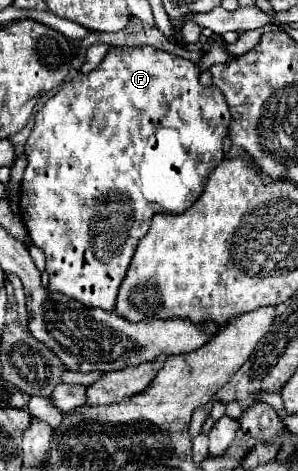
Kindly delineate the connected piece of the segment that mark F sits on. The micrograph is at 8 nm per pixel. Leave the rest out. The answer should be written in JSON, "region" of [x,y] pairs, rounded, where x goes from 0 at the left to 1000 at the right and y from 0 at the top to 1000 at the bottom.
{"region":[[[473,98],[473,102],[372,102],[346,132],[305,149],[299,157],[265,153],[245,170],[218,174],[211,187],[178,200],[151,225],[117,246],[117,268],[91,293],[84,306],[84,331],[91,352],[70,382],[70,408],[64,408],[64,454],[77,463],[77,476],[97,493],[104,514],[144,531],[158,552],[158,582],[164,582],[164,620],[205,620],[285,654],[346,654],[359,662],[386,658],[386,637],[399,607],[419,590],[419,577],[433,569],[433,556],[453,539],[453,527],[466,510],[493,497],[500,471],[513,454],[527,450],[567,450],[567,454],[607,454],[621,450],[681,408],[701,369],[721,352],[755,335],[748,331],[748,297],[768,280],[768,225],[735,200],[721,183],[674,183],[661,174],[661,140],[621,123],[601,123],[587,115],[560,115],[547,106],[527,106],[513,98]]]}

